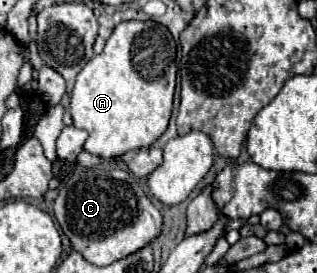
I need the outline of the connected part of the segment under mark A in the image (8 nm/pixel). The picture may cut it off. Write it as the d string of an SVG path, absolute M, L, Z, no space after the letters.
M154 20L120 22L104 50L80 70L70 96L74 126L90 130L84 150L112 158L154 144L170 120L176 70L176 42L166 26Z

